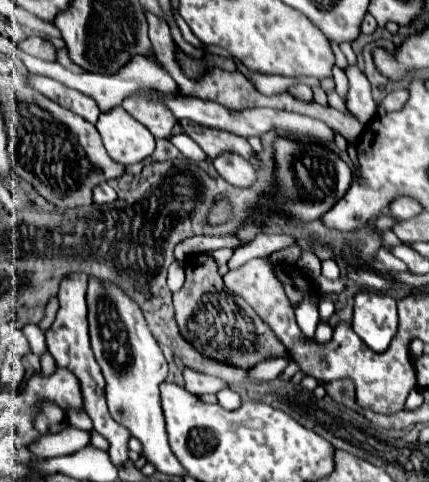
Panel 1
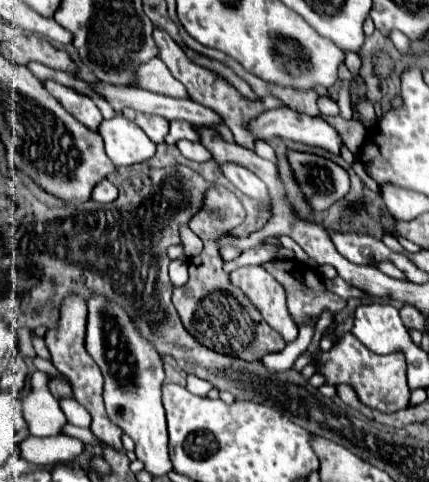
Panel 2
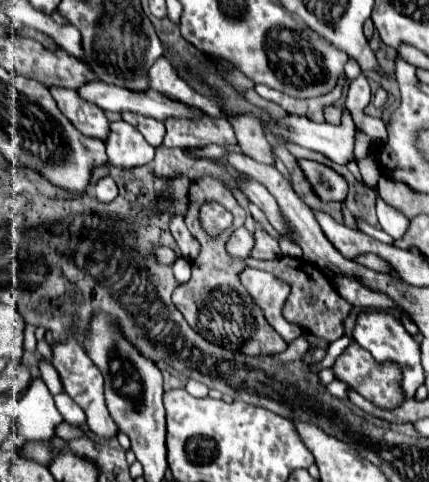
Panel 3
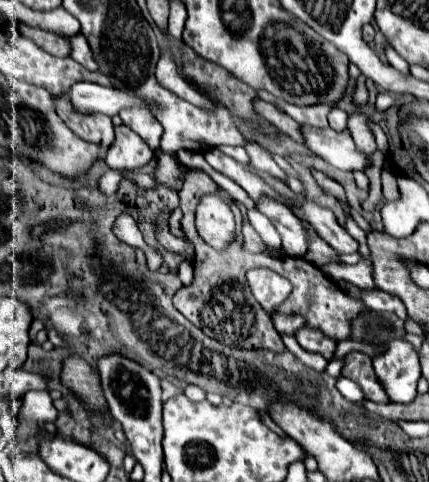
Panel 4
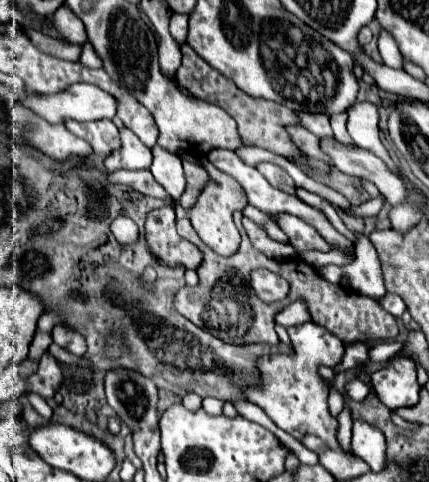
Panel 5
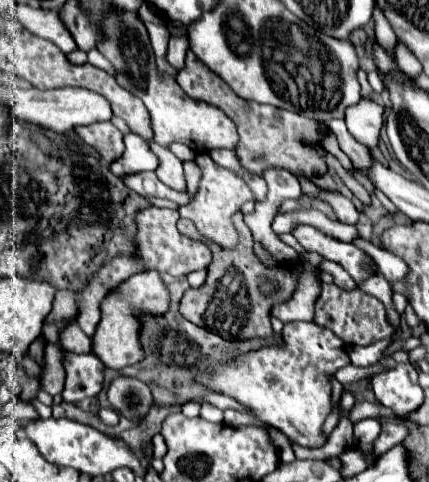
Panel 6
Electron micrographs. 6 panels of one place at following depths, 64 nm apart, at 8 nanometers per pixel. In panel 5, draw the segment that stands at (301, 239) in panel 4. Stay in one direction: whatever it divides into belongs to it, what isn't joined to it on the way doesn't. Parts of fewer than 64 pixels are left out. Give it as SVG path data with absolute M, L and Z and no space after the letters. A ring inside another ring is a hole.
M286 212L276 214L276 224L288 236L290 244L294 246L294 250L298 254L306 252L306 250L322 250L322 252L332 250L332 246L328 242L324 242L324 238L312 226L308 226L304 220L300 220L292 214L286 214Z

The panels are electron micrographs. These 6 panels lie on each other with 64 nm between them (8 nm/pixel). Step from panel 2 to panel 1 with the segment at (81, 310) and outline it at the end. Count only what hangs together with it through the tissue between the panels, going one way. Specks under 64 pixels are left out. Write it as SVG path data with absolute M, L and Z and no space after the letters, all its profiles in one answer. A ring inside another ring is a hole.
M74 272L74 274L66 274L60 282L60 290L58 290L58 300L60 300L60 310L56 314L54 324L46 330L46 346L48 352L54 356L58 366L68 368L70 372L76 374L76 378L80 380L82 392L84 392L84 410L86 414L92 418L94 422L94 430L98 434L102 434L108 442L110 442L110 450L108 454L112 456L116 466L122 466L128 460L128 440L132 438L132 434L128 432L128 428L124 428L122 424L118 424L110 412L108 412L108 404L106 404L106 382L104 376L100 372L100 366L92 354L92 346L90 346L90 336L88 336L88 320L86 320L86 274Z

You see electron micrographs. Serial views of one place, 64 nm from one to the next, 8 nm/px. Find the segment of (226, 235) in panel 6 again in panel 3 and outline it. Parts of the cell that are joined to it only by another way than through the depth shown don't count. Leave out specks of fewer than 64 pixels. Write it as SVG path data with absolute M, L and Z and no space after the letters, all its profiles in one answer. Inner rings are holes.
M206 202L200 212L202 212L202 226L210 234L218 234L232 224L232 214L216 202Z

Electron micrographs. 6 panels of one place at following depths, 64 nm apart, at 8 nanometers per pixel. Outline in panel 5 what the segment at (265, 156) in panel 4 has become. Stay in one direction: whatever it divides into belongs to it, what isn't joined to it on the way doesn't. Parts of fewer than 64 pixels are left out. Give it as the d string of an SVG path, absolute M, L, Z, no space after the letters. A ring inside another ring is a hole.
M260 162L260 164L256 166L256 170L258 170L274 188L280 188L280 190L284 190L284 192L294 194L296 184L294 184L294 180L292 180L280 166L270 164L270 162Z

